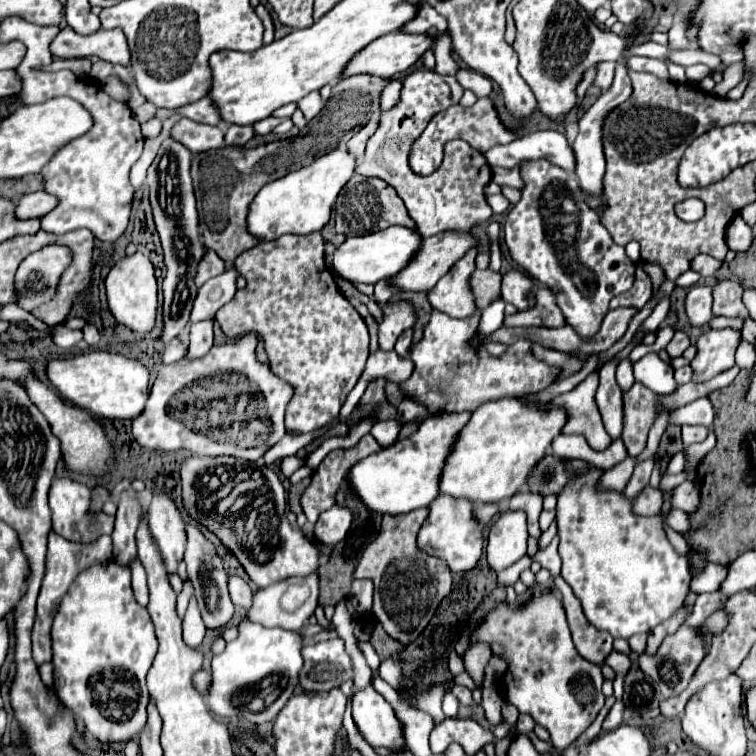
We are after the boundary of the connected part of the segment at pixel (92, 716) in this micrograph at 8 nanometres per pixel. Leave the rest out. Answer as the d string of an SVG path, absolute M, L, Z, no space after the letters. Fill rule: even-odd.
M110 561L108 565L92 565L84 569L64 595L52 625L52 651L54 651L54 685L62 703L84 721L90 735L102 743L128 741L146 725L146 707L150 695L146 689L146 673L158 653L154 625L144 607L132 595L130 569Z

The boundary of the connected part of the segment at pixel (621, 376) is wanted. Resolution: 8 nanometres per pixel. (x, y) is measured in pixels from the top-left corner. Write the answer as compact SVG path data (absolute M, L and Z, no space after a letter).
M626 357L620 361L618 365L618 371L616 371L616 379L618 379L618 385L622 391L630 389L630 385L634 385L634 375L632 375L632 361Z

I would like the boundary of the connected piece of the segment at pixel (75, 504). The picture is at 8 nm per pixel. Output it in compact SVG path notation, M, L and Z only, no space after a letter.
M68 477L54 479L52 489L50 489L50 509L52 509L52 523L54 523L54 533L62 535L68 541L76 543L92 543L100 535L110 535L114 529L114 517L106 513L94 513L90 507L92 493L86 485L80 485L76 481L70 481Z

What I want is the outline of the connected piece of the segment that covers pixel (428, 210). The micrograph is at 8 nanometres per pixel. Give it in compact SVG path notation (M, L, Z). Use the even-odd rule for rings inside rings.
M432 69L412 71L404 79L398 107L380 115L380 127L368 139L364 161L356 167L358 175L380 177L398 191L422 237L438 235L448 229L470 231L476 223L482 223L492 215L492 209L484 197L484 187L490 183L492 171L488 169L486 157L464 141L448 141L444 145L444 161L430 177L416 175L408 165L412 143L422 135L430 119L442 109L456 105L462 93L464 89L454 77L442 77Z

